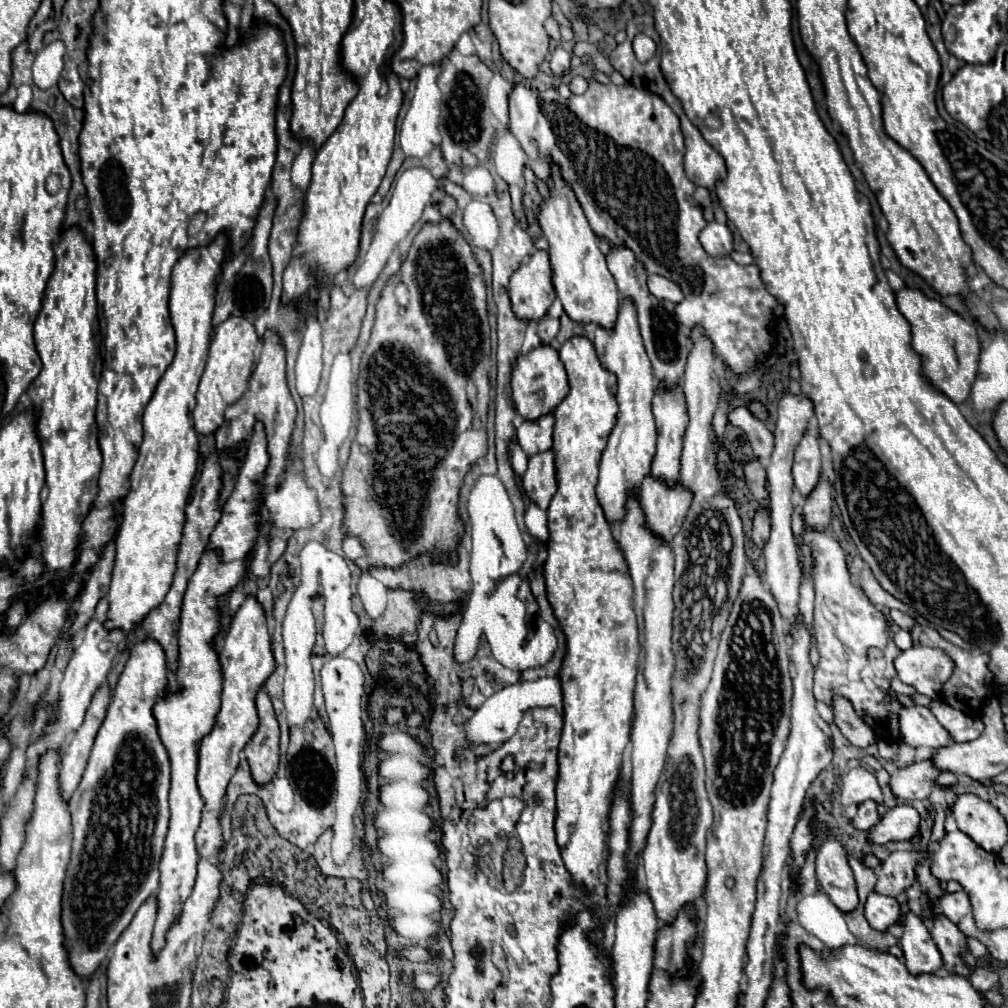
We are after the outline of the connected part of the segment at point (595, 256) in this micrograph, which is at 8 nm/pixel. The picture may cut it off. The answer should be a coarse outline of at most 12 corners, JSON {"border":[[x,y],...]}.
{"border":[[560,166],[538,222],[566,314],[614,326],[620,294]]}

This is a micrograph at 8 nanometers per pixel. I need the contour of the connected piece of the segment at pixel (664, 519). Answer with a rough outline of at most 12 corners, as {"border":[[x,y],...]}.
{"border":[[648,474],[642,508],[650,530],[672,540],[692,492]]}

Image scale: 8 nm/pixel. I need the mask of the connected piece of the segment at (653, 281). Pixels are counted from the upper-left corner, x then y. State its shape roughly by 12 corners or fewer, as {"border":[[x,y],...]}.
{"border":[[648,276],[648,288],[656,298],[684,300],[674,280]]}

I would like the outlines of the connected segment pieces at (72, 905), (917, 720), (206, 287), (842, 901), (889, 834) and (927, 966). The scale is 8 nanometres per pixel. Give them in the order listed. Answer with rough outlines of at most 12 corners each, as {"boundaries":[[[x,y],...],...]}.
{"boundaries":[[[132,646],[68,800],[70,968],[88,982],[158,892],[164,650]],[[924,706],[902,708],[902,742],[944,748],[950,732]],[[226,238],[174,266],[176,356],[144,408],[108,628],[168,594]],[[834,838],[816,850],[820,890],[854,912],[858,892],[848,858]],[[898,804],[870,832],[870,842],[910,840],[920,816]],[[908,912],[900,938],[910,974],[934,974],[942,956],[922,918]]]}

